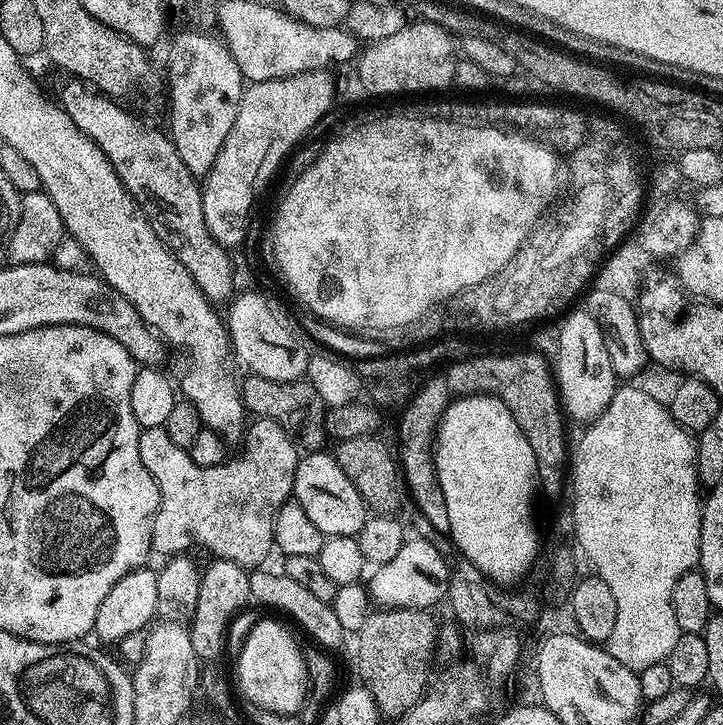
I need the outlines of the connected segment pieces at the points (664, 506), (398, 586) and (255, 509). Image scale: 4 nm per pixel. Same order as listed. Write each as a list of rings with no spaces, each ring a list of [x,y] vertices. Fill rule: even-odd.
[[[624,386],[617,387],[614,398],[610,402],[610,406],[606,406],[606,410],[596,420],[591,421],[587,425],[588,428],[580,436],[580,441],[575,441],[574,451],[570,456],[570,501],[573,504],[574,526],[576,527],[574,540],[580,543],[580,548],[584,551],[584,556],[593,564],[595,575],[602,578],[602,582],[606,582],[606,586],[610,586],[610,590],[614,590],[614,602],[618,602],[618,622],[614,626],[614,634],[606,641],[606,649],[610,655],[622,662],[622,665],[629,667],[634,673],[639,673],[646,670],[646,666],[654,666],[655,664],[663,664],[667,661],[668,655],[674,650],[674,646],[681,638],[681,631],[678,626],[678,621],[675,617],[674,606],[672,605],[671,592],[674,590],[675,583],[687,572],[693,571],[700,563],[700,514],[702,511],[702,485],[698,474],[696,473],[696,440],[686,431],[682,426],[678,426],[678,422],[674,422],[671,411],[665,405],[659,404],[654,398],[650,398],[649,394],[644,394],[637,386],[631,388],[624,388]]]
[[[405,539],[402,550],[392,561],[379,565],[372,576],[370,595],[377,605],[386,608],[423,608],[435,609],[435,604],[448,594],[450,564],[444,561],[445,553],[431,542],[417,539]]]
[[[253,419],[247,425],[243,437],[244,454],[241,460],[229,459],[214,466],[198,466],[192,460],[189,449],[174,446],[170,434],[163,428],[141,428],[138,438],[138,454],[142,454],[142,466],[150,470],[150,478],[158,486],[160,508],[152,527],[152,551],[160,558],[171,558],[187,553],[197,544],[213,557],[229,560],[249,570],[255,569],[271,552],[274,552],[272,524],[276,511],[289,503],[294,486],[294,474],[300,464],[301,453],[296,452],[297,441],[273,420]]]

